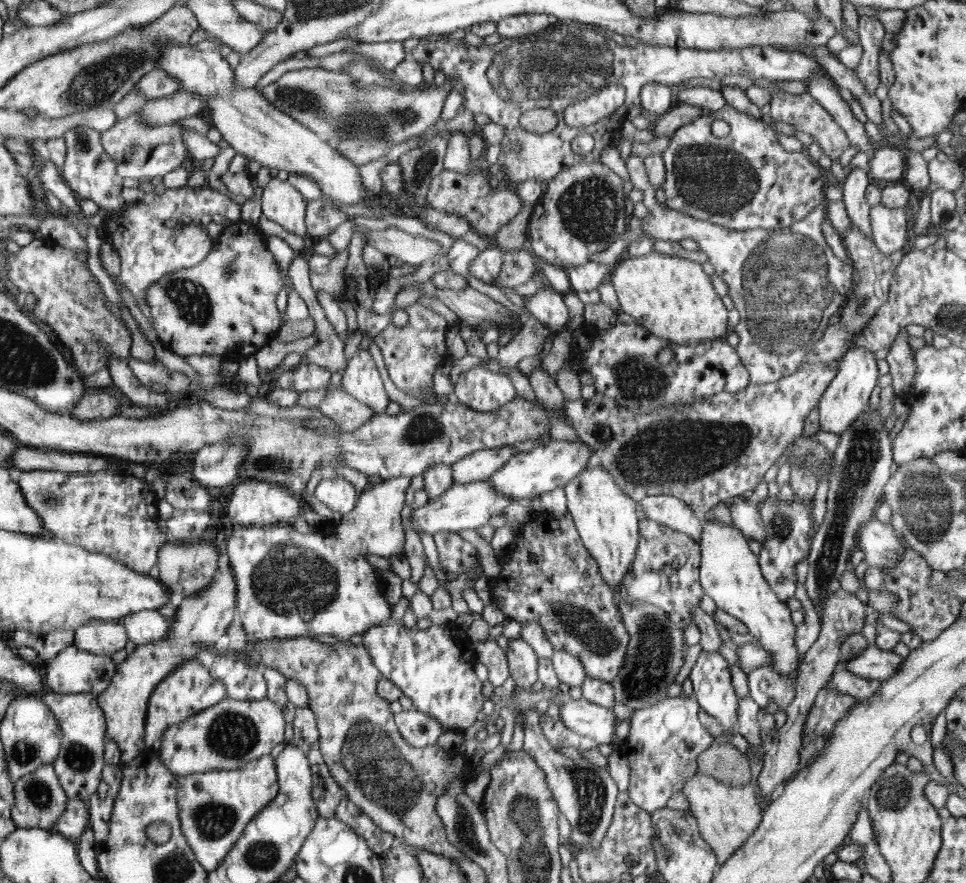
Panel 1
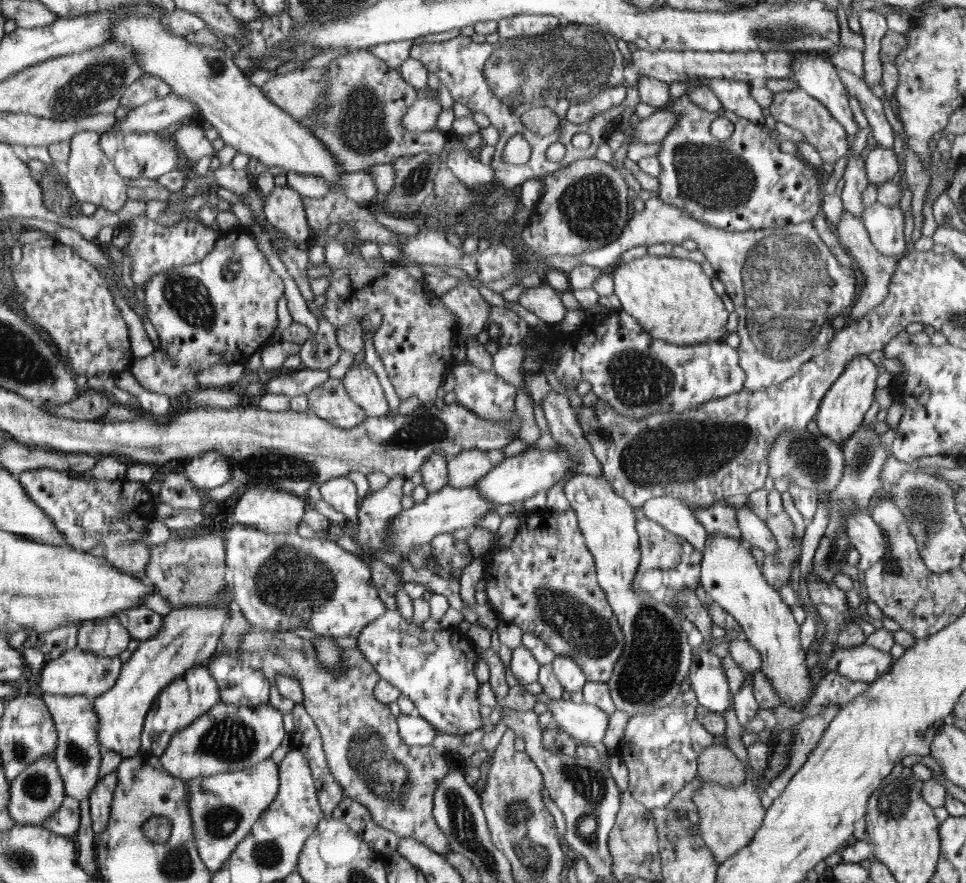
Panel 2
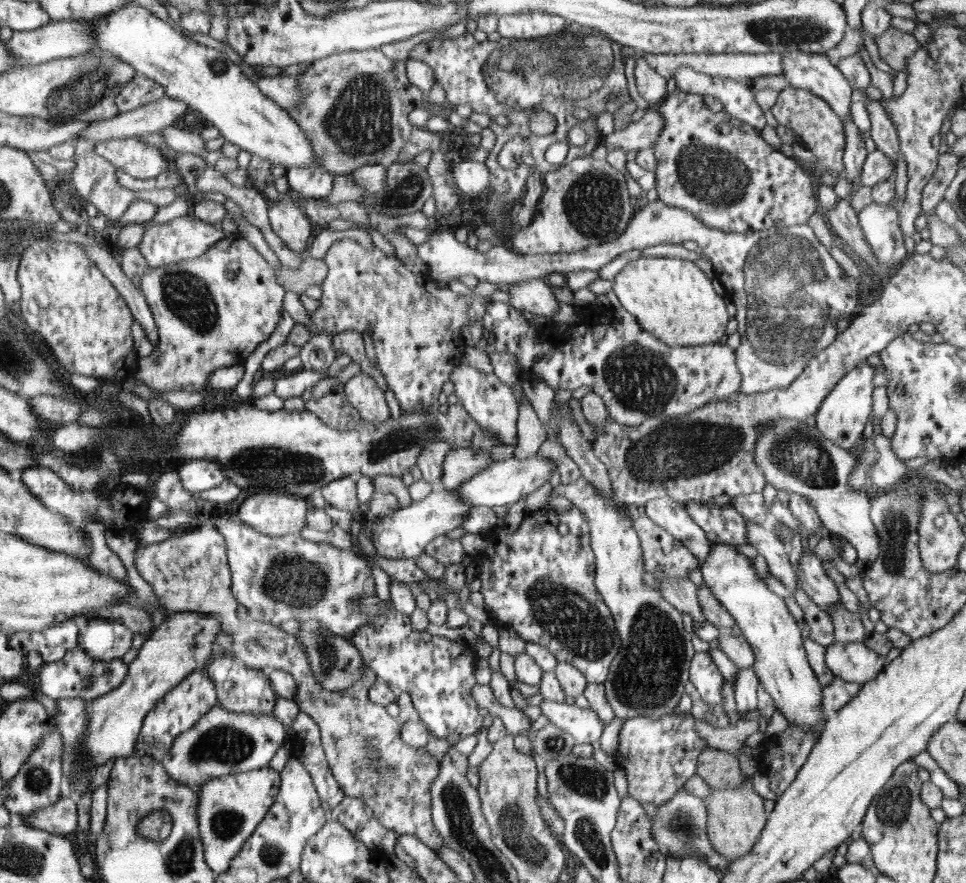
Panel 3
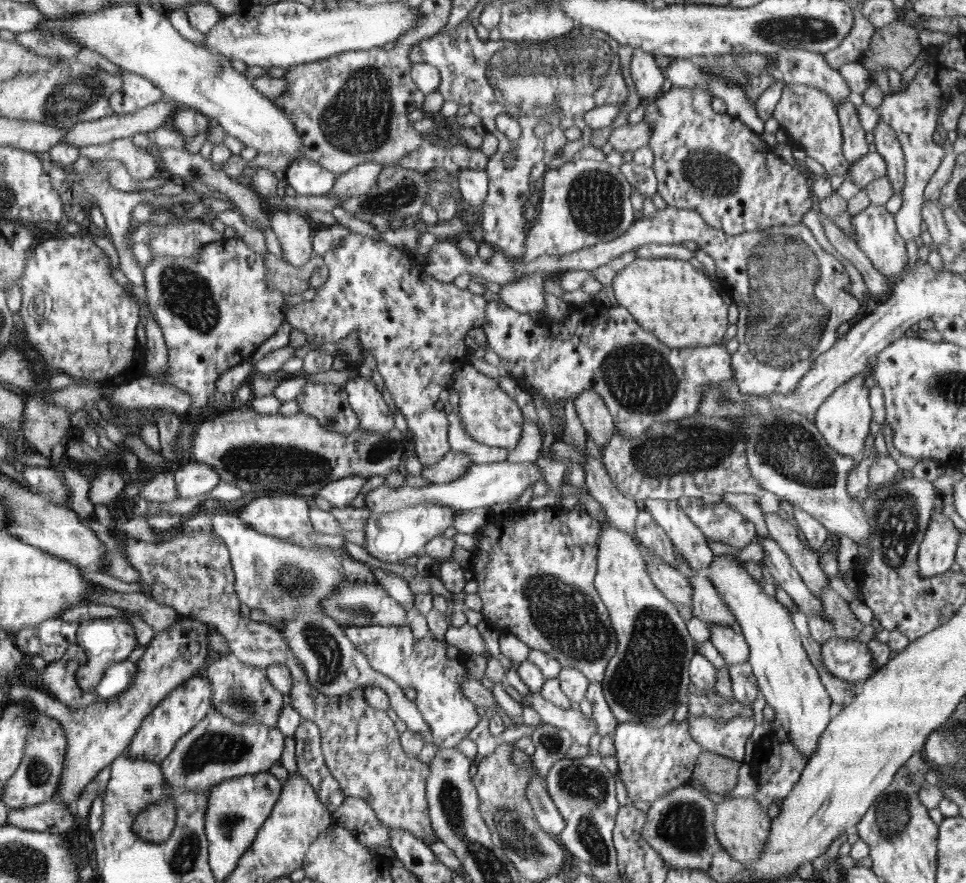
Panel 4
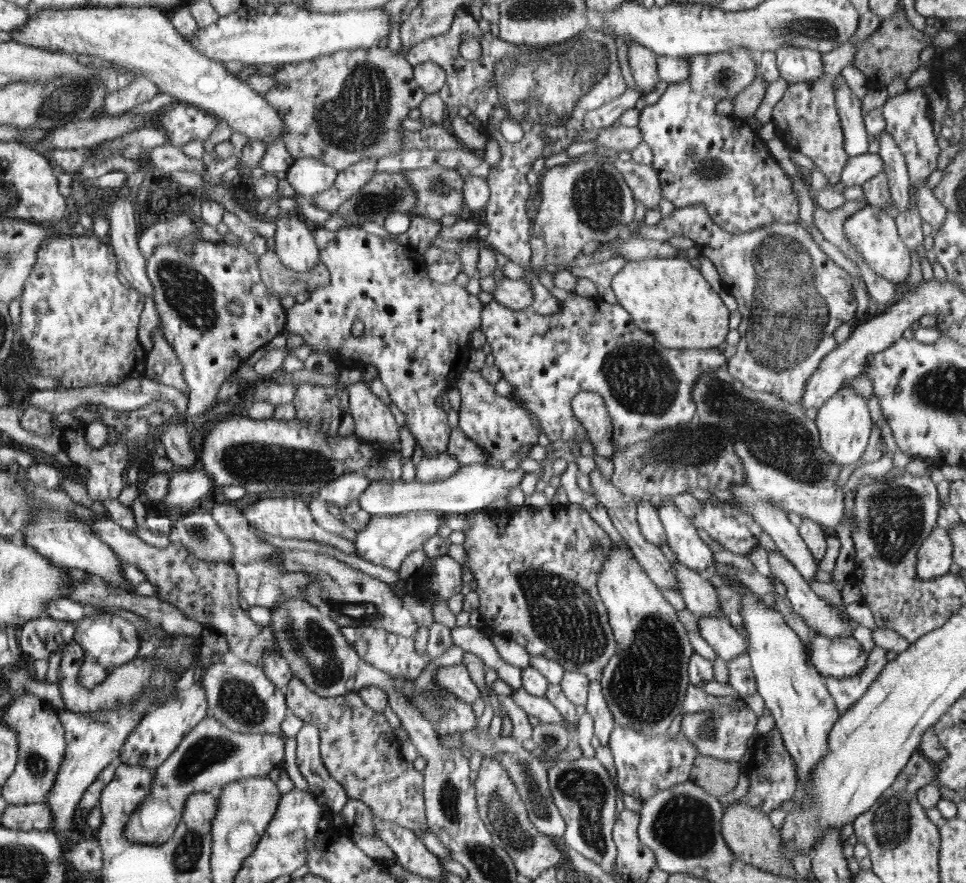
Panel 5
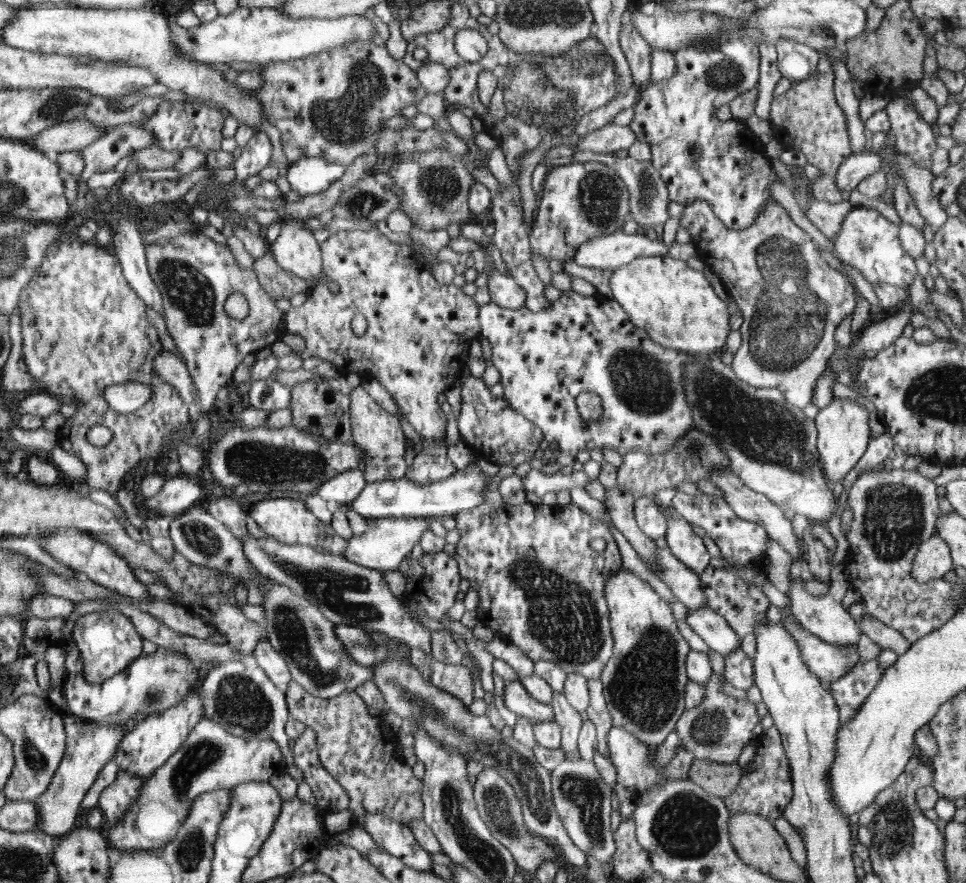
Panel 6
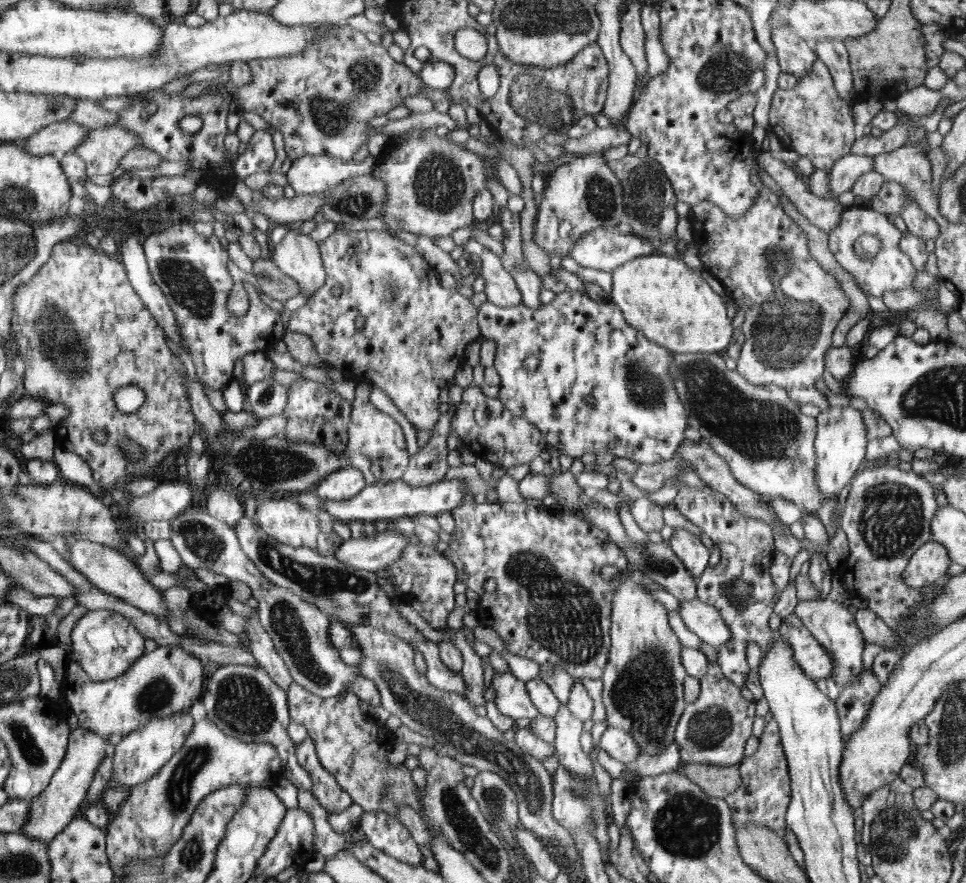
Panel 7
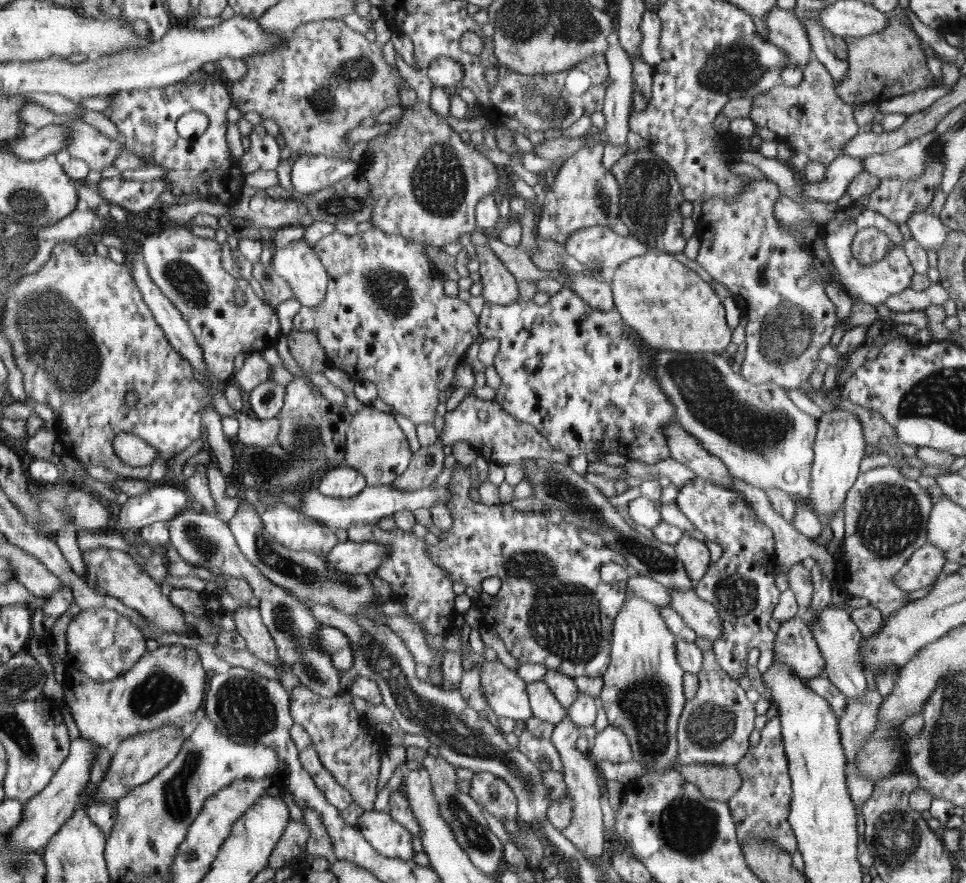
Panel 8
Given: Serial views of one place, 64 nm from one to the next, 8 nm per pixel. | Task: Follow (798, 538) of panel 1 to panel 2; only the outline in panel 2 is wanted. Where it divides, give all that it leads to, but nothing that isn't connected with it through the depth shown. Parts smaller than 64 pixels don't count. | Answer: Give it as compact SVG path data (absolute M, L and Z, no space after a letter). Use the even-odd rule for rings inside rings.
M786 511L778 515L769 514L767 520L768 528L778 543L778 552L774 556L764 554L762 573L774 589L783 585L792 587L791 567L793 561L800 558L802 539L795 538L795 526Z

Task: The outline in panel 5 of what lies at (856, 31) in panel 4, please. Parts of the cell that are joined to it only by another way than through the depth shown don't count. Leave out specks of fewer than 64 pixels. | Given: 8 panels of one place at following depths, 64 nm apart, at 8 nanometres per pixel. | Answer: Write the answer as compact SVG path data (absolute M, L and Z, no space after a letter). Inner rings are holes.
M868 9L868 12L862 12L860 14L859 30L854 34L854 37L850 41L840 46L831 47L828 52L822 53L824 76L822 78L818 77L818 79L809 83L790 83L784 97L775 105L772 111L772 121L775 124L775 134L777 137L782 139L788 148L800 151L804 156L811 158L812 162L824 173L824 176L826 176L831 185L835 185L840 180L842 169L844 169L844 165L846 165L846 161L849 159L848 152L844 149L844 133L840 122L840 115L835 106L834 80L839 78L840 71L844 66L853 64L854 55L858 52L858 44L861 44L862 40L865 40L876 32L881 22L881 18L874 12L871 12L870 9Z

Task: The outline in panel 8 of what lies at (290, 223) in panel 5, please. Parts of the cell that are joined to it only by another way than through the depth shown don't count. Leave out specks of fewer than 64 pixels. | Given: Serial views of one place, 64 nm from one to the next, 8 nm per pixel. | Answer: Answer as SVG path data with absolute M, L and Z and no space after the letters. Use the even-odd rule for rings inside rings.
M302 238L284 248L275 248L271 260L274 270L290 284L293 298L308 308L324 302L329 282L328 270L313 248Z

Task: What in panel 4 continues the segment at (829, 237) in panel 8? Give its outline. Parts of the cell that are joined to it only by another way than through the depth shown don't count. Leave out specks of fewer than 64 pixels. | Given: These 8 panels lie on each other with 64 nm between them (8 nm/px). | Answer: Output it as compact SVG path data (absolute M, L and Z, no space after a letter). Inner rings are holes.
M870 204L862 212L852 216L852 230L855 243L859 247L858 250L865 252L874 268L891 282L898 279L907 270L908 254L906 253L906 244L898 235L894 215L886 210L885 205Z

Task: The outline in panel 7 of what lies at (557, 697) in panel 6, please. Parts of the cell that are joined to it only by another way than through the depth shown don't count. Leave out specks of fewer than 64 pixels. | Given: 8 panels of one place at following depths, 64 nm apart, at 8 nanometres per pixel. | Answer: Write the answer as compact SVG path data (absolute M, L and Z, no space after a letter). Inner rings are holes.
M567 704L558 706L558 713L554 720L556 724L555 753L558 755L559 765L564 766L574 776L592 776L593 762L582 751L579 743L583 723L570 713Z

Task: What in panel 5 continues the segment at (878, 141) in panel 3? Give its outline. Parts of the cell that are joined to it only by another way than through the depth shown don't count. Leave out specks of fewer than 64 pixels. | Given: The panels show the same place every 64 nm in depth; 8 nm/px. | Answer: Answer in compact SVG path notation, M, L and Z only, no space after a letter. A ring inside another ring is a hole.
M886 128L880 132L878 154L884 162L884 169L889 180L891 200L896 202L896 212L906 212L910 203L910 177L908 176L907 164L904 154Z

